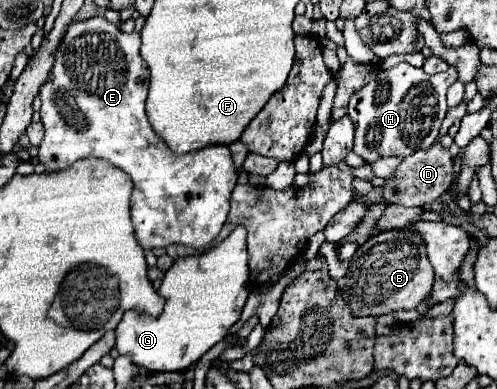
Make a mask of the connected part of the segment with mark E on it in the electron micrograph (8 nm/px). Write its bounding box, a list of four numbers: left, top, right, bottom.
[39,16,237,250]

